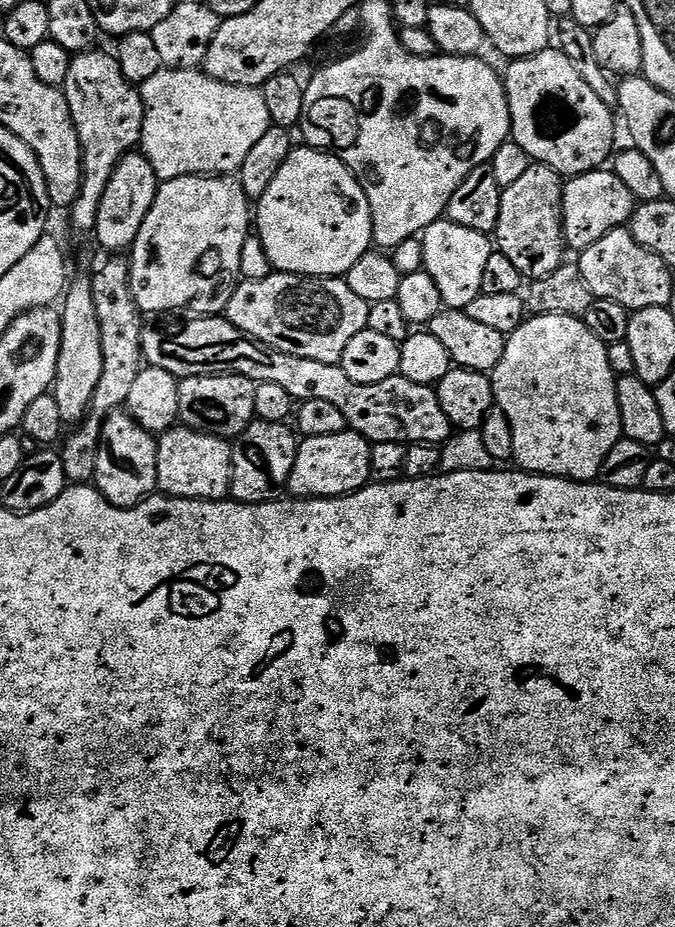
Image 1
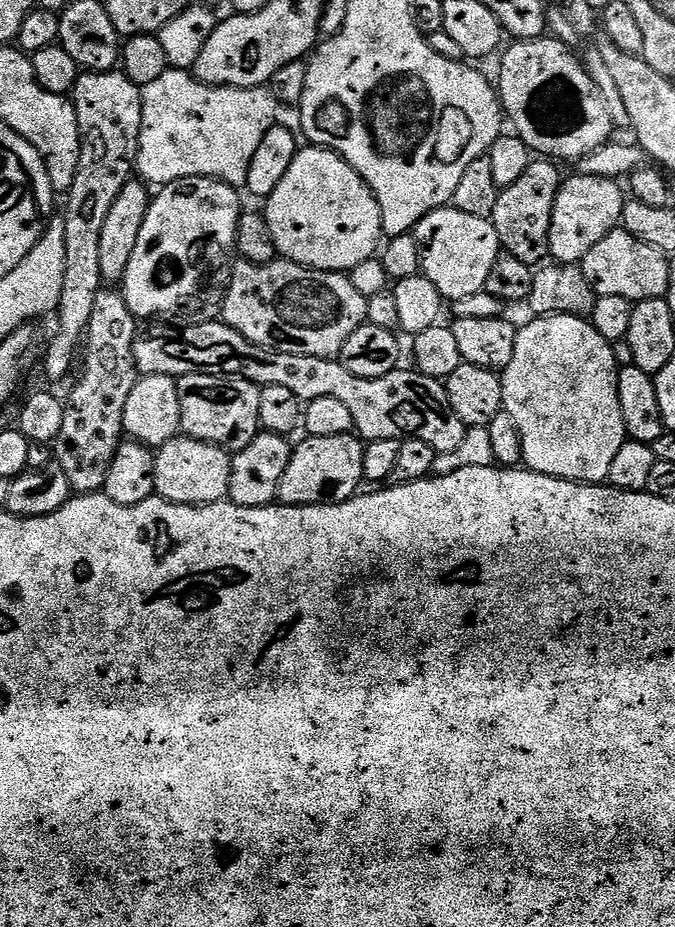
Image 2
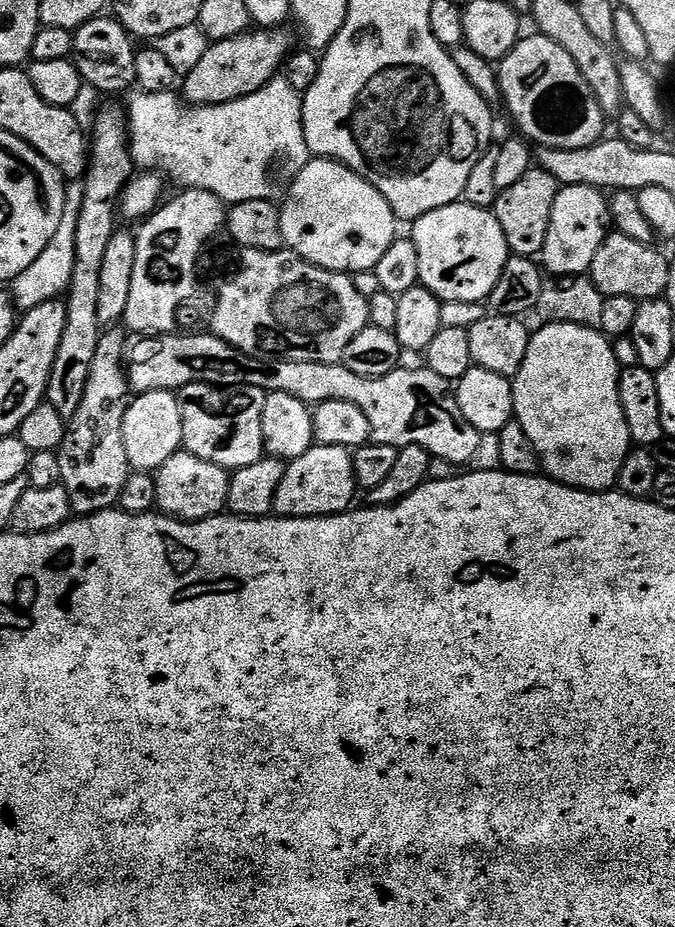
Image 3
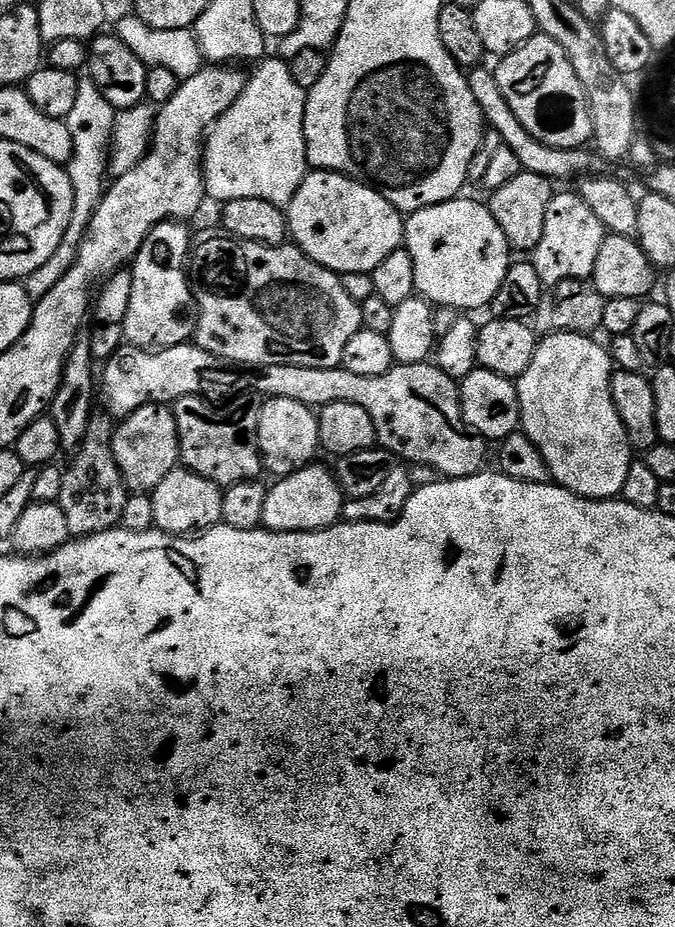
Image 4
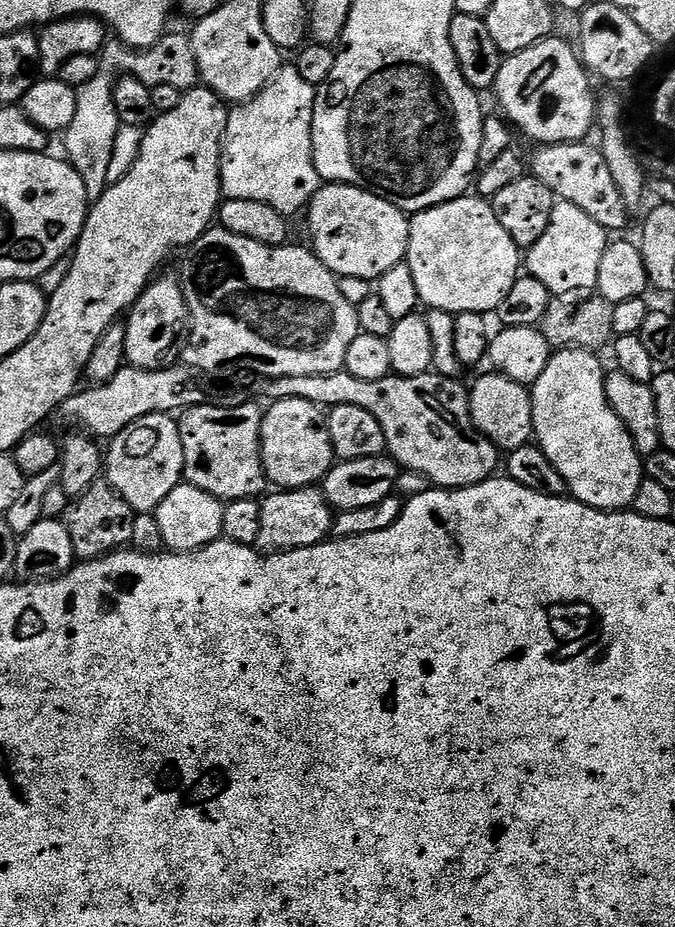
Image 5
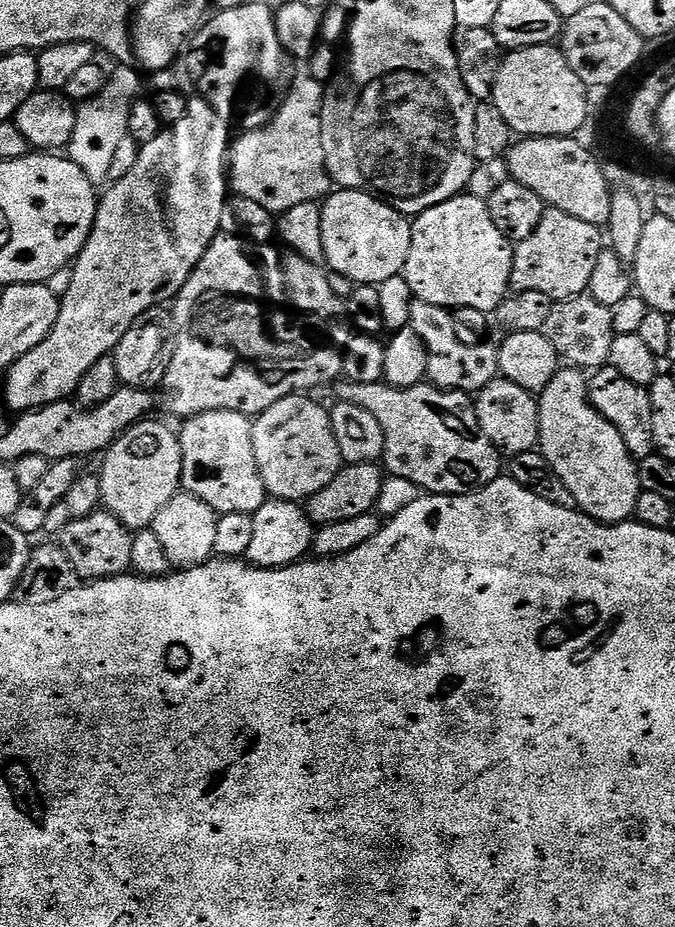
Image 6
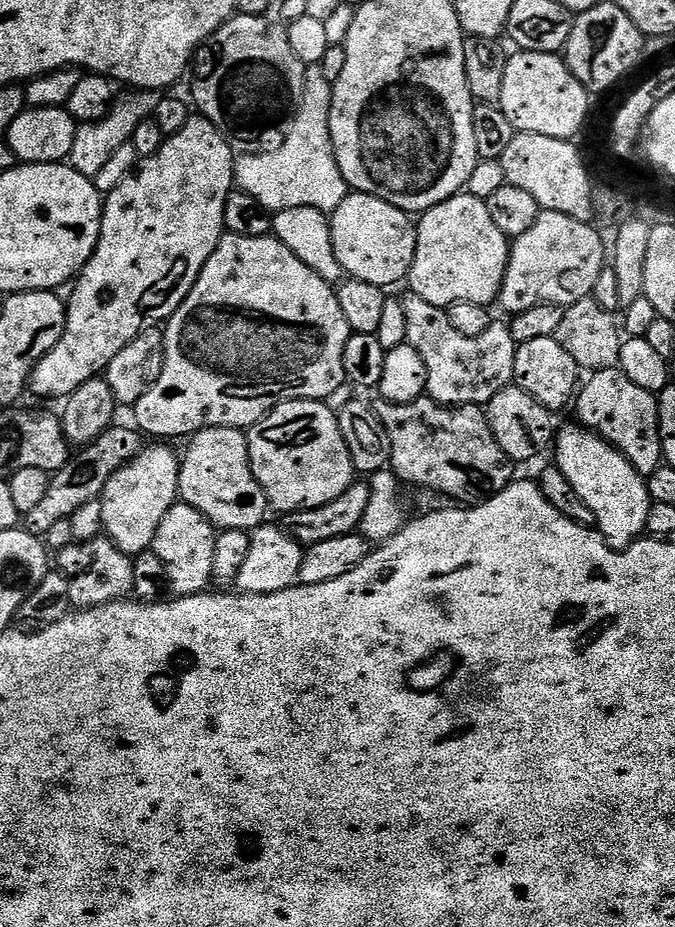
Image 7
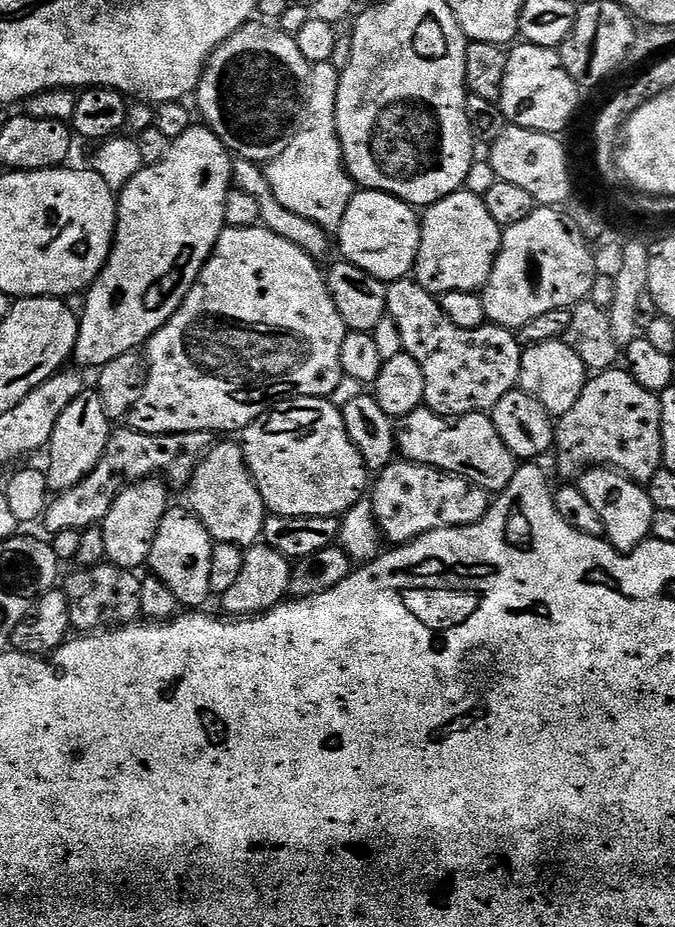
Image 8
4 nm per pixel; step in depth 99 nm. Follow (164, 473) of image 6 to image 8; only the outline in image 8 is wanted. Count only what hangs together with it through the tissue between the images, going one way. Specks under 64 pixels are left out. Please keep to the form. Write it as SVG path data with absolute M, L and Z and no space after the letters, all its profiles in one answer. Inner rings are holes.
M153 478L129 484L116 495L116 501L110 506L110 514L106 514L102 525L106 538L106 557L111 563L129 570L140 570L136 568L143 569L147 565L158 526L170 507L167 491L169 489L159 479Z

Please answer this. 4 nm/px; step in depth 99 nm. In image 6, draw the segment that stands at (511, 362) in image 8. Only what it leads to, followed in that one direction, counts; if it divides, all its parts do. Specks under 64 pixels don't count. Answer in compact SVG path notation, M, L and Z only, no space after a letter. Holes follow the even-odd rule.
M413 299L408 327L414 334L418 334L418 338L422 338L426 346L427 379L436 387L445 388L447 392L479 394L500 376L500 353L497 345L485 342L478 346L466 346L466 342L462 342L458 339L458 334L454 334L454 318L449 309Z

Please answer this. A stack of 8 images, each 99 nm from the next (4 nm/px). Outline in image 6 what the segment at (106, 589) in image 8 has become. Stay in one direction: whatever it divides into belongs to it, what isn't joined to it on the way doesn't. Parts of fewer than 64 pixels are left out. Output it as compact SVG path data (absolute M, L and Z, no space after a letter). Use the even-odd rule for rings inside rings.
M98 510L84 519L73 520L64 527L58 537L63 548L68 567L84 582L105 580L125 575L132 568L130 553L134 551L133 529L127 528L114 514L107 510Z

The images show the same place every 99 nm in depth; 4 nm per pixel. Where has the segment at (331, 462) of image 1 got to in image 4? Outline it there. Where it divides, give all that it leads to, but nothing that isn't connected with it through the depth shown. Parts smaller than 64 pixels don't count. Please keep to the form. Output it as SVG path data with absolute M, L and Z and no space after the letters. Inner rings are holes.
M309 466L299 468L297 472L292 472L288 476L277 479L276 485L268 488L268 497L264 507L263 527L269 532L320 532L324 528L330 528L337 523L344 515L346 497L340 483L336 481L335 475L324 468Z

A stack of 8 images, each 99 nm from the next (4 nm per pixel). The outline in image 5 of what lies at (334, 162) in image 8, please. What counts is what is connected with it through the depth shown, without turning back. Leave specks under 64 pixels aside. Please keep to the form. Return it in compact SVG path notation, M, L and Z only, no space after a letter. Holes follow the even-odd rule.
M284 66L255 98L229 111L224 143L220 146L220 190L224 200L246 198L246 202L266 202L266 206L274 206L274 210L281 212L285 218L292 218L295 212L303 213L307 209L322 186L312 153L315 101L306 78L298 74L295 66Z

